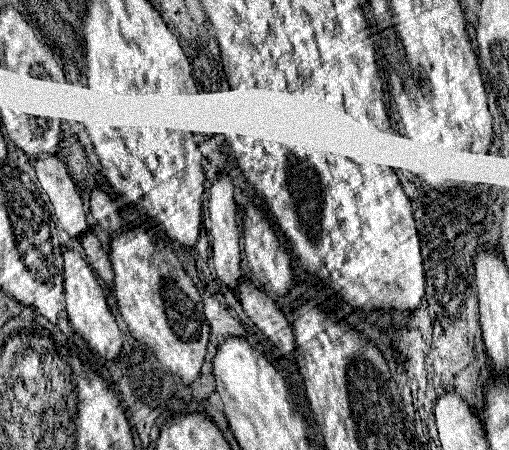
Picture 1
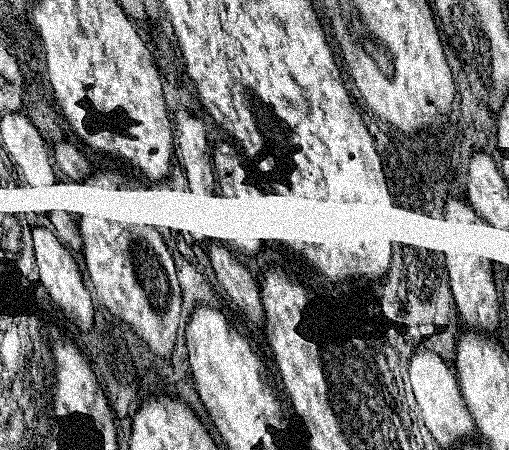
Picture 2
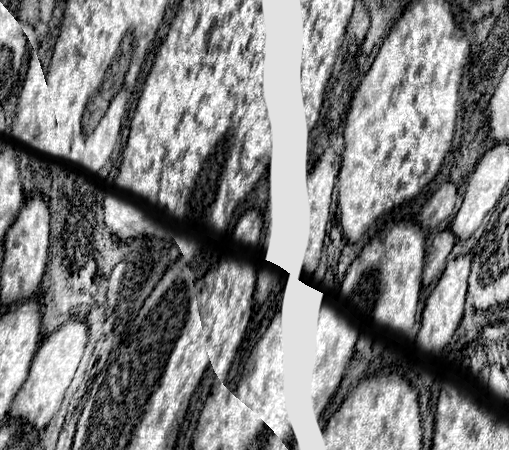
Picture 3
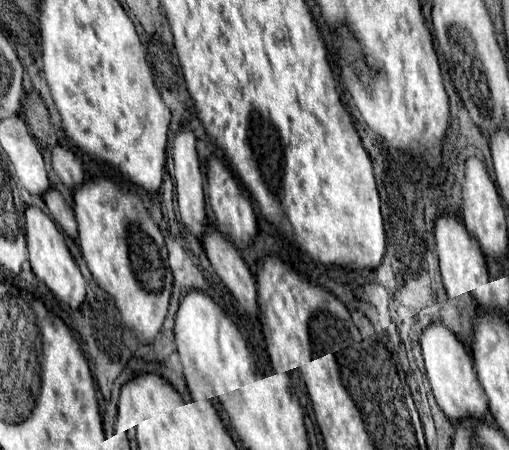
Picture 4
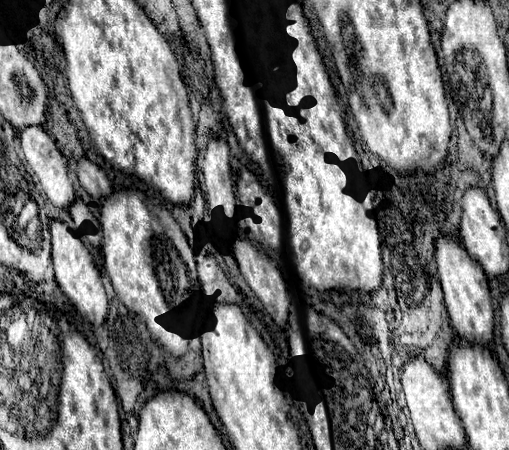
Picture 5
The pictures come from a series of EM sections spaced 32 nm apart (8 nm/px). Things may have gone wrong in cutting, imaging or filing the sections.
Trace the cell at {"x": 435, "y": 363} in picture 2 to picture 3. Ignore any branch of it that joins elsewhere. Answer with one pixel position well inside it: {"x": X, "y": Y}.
{"x": 51, "y": 370}

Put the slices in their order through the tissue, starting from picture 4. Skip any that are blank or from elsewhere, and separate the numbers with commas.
4, 1, 5, 2, 3

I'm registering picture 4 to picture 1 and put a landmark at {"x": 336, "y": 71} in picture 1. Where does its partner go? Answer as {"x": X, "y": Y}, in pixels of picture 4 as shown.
{"x": 288, "y": 74}

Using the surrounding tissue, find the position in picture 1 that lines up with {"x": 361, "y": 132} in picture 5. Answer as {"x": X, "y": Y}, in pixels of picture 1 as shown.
{"x": 404, "y": 119}

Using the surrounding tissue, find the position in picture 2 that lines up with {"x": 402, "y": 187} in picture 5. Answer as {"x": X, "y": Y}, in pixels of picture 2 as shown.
{"x": 409, "y": 152}

